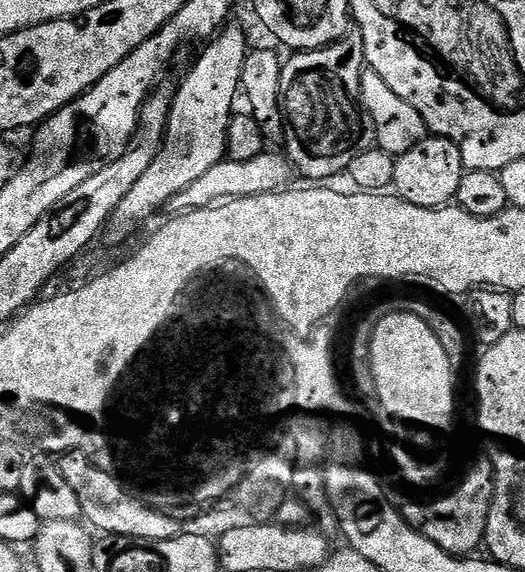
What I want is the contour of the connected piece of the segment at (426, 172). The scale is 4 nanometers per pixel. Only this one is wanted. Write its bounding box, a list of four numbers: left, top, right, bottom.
[392,134,465,209]

